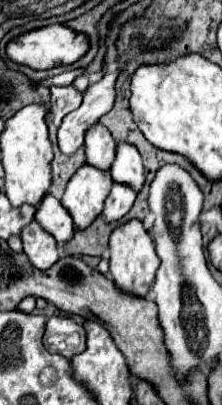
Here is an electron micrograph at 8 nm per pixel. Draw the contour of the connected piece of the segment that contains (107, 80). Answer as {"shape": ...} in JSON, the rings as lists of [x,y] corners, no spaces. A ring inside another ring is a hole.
{"shape":[[[106,73],[98,83],[90,85],[86,91],[84,91],[84,101],[82,105],[74,111],[74,113],[68,113],[58,129],[58,145],[60,145],[60,151],[64,155],[74,155],[82,145],[84,145],[84,131],[94,125],[104,113],[108,113],[114,105],[114,97],[116,97],[116,91],[114,91],[114,83],[116,83],[116,77],[118,73]]]}

